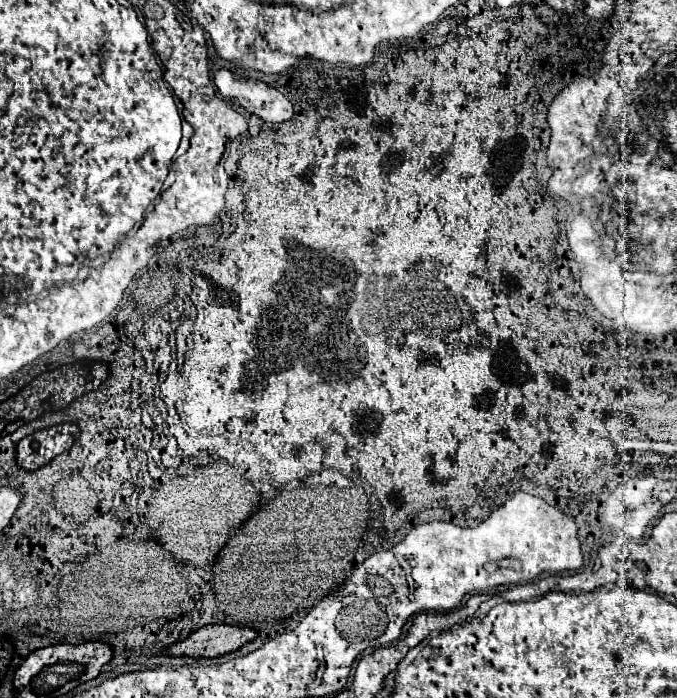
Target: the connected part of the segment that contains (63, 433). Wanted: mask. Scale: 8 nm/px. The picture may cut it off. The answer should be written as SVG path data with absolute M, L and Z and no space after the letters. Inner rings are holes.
M60 423L46 431L36 431L24 437L16 445L16 459L24 471L36 471L50 459L70 449L78 437L78 427L72 423Z

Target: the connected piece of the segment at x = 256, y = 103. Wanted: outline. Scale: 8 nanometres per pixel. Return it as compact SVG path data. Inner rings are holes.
M220 69L214 75L216 89L222 97L244 107L250 115L266 123L282 123L292 119L292 103L276 89L270 89L262 81L240 79L228 69Z

